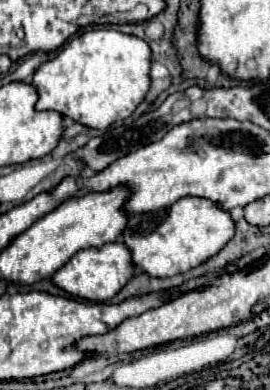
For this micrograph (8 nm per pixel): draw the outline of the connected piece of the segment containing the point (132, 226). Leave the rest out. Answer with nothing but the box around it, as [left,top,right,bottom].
[123,197,235,277]

